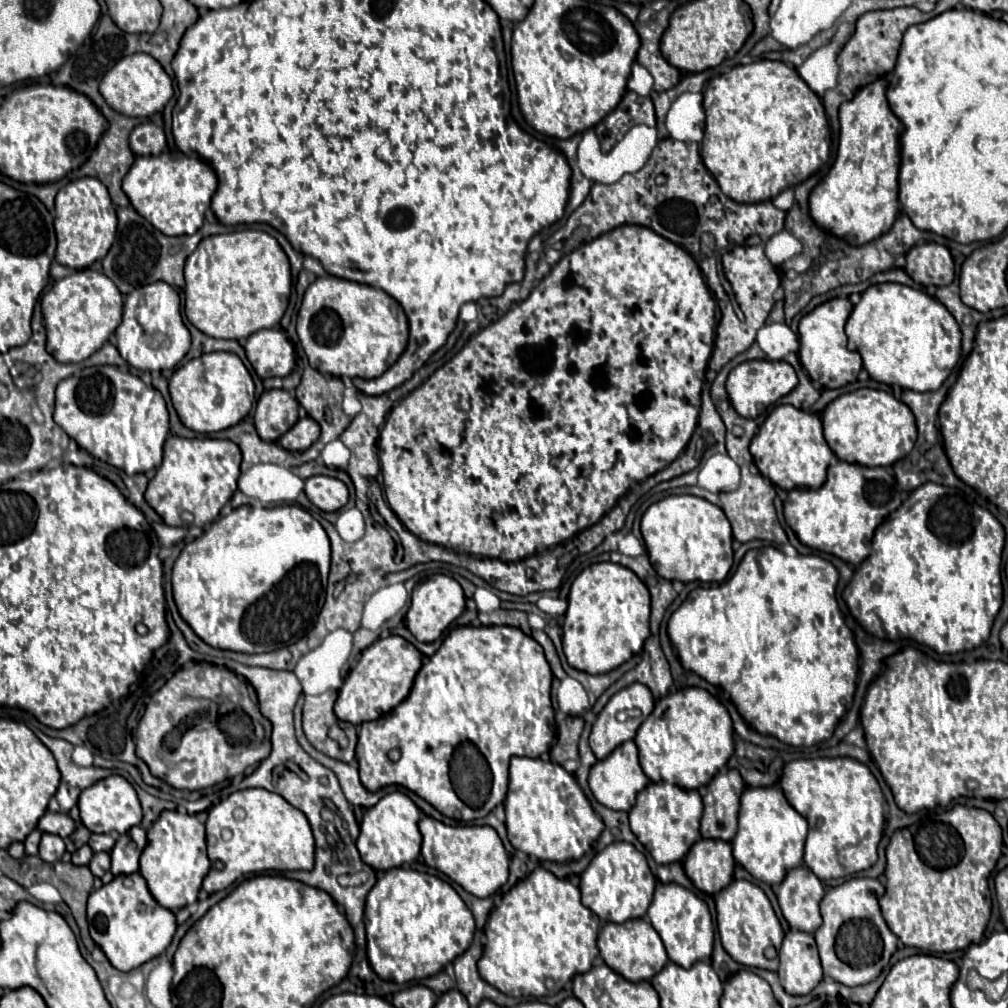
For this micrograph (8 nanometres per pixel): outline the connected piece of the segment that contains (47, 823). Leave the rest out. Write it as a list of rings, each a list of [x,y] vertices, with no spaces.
[[[46,812],[38,820],[38,830],[66,838],[74,832],[74,820],[68,814],[62,814],[62,812]]]

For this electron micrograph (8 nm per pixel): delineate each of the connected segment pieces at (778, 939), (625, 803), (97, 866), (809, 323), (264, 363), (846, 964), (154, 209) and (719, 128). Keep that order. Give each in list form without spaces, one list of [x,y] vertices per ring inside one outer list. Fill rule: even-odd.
[[[732,880],[728,888],[716,894],[716,924],[722,938],[724,950],[742,966],[776,970],[778,968],[778,950],[782,944],[782,926],[776,918],[770,900],[766,894],[748,880]],[[768,948],[774,950],[774,956],[768,956]]]
[[[632,740],[620,744],[612,754],[598,760],[598,764],[594,764],[594,768],[590,768],[590,790],[592,790],[594,798],[612,810],[628,812],[634,806],[638,792],[646,784],[648,784],[648,778],[640,768],[638,750],[636,750],[636,744]]]
[[[106,852],[95,853],[89,863],[89,869],[97,878],[102,878],[102,874],[108,870],[108,862],[106,862]]]
[[[832,298],[820,306],[816,306],[810,314],[806,314],[799,322],[798,358],[802,366],[808,370],[810,378],[820,382],[824,388],[842,388],[848,382],[858,378],[862,370],[862,358],[858,352],[846,348],[844,324],[852,312],[852,302],[848,298]]]
[[[270,328],[250,334],[244,350],[260,378],[284,378],[294,368],[294,346],[282,330]]]
[[[850,878],[840,886],[828,888],[826,896],[820,902],[822,924],[814,932],[814,938],[816,938],[816,944],[818,944],[822,968],[824,968],[824,974],[832,976],[836,982],[840,982],[844,986],[860,986],[860,984],[872,982],[888,966],[890,956],[898,948],[898,938],[892,934],[892,930],[884,922],[880,906],[878,906],[878,898],[882,894],[884,894],[884,886],[876,878]]]
[[[162,152],[150,156],[136,156],[130,172],[124,178],[122,190],[130,196],[134,210],[150,220],[166,236],[194,234],[202,222],[204,212],[210,206],[210,198],[216,192],[218,178],[210,164],[196,156],[186,156],[182,152]]]
[[[758,60],[712,78],[704,90],[704,112],[706,128],[700,142],[704,166],[716,178],[722,192],[736,202],[772,200],[784,188],[796,186],[814,174],[830,156],[830,124],[822,100],[798,76],[796,68],[784,62]]]

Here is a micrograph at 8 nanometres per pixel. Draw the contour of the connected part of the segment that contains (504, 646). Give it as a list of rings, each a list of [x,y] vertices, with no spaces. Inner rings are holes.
[[[456,626],[442,646],[416,674],[414,686],[392,712],[374,722],[364,722],[358,734],[356,760],[366,790],[398,784],[416,792],[444,816],[476,820],[504,802],[508,790],[508,758],[538,758],[554,746],[556,724],[550,702],[552,672],[542,646],[514,626]]]

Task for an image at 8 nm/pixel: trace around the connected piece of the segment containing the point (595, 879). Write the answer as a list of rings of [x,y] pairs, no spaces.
[[[612,842],[598,852],[588,868],[580,874],[582,904],[598,914],[604,922],[622,924],[632,918],[642,918],[652,902],[656,876],[652,874],[646,856],[628,842]]]

